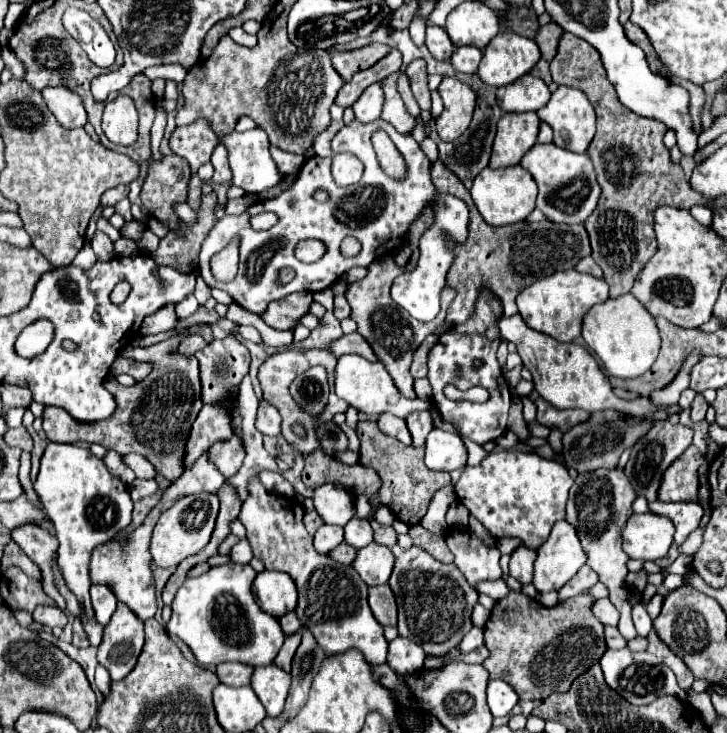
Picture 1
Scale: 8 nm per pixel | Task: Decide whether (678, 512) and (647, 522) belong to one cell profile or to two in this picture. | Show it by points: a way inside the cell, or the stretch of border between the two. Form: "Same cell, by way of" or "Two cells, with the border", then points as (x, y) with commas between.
Two cells, with the border (650, 512), (655, 513), (659, 516), (666, 516), (668, 519), (672, 520), (672, 523), (675, 527), (673, 542)

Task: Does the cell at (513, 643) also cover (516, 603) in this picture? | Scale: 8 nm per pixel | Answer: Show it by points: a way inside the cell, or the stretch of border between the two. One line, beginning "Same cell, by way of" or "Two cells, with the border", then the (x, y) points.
Same cell, by way of (517, 623)

